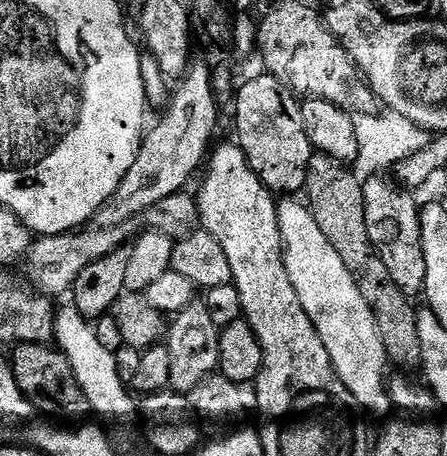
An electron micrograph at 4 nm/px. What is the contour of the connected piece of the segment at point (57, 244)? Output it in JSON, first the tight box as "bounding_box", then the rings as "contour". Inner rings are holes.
{"bounding_box":[26,192,199,298],"contour":[[[181,192],[164,198],[143,212],[142,216],[134,216],[125,224],[118,224],[116,227],[96,226],[64,235],[39,237],[33,241],[26,256],[26,262],[29,262],[32,274],[31,283],[37,291],[43,292],[43,295],[59,298],[58,296],[64,293],[67,295],[73,289],[76,278],[85,267],[123,247],[130,239],[139,235],[144,226],[151,231],[168,234],[169,237],[179,240],[190,236],[199,224],[197,199],[191,193],[188,195],[188,192]],[[142,222],[146,225],[142,225]]]}

